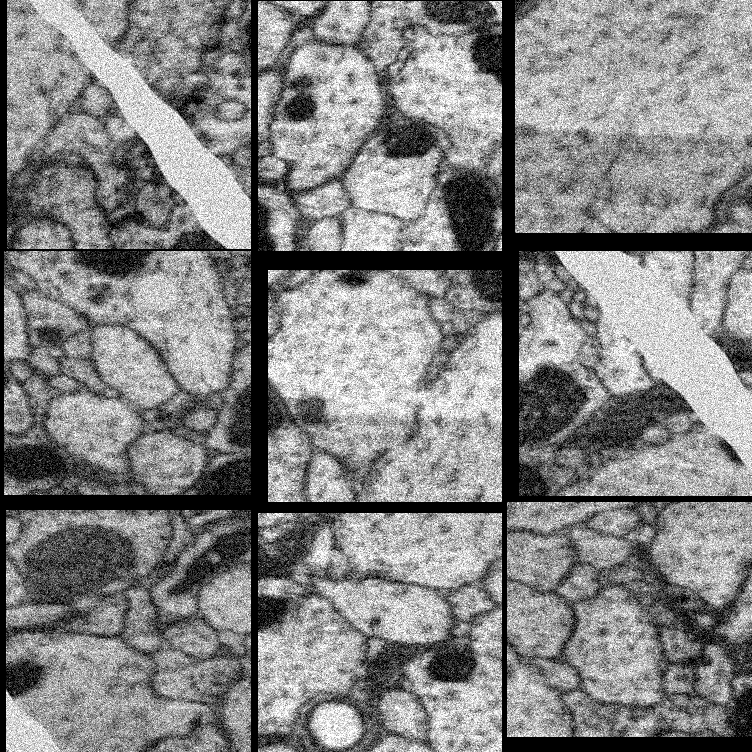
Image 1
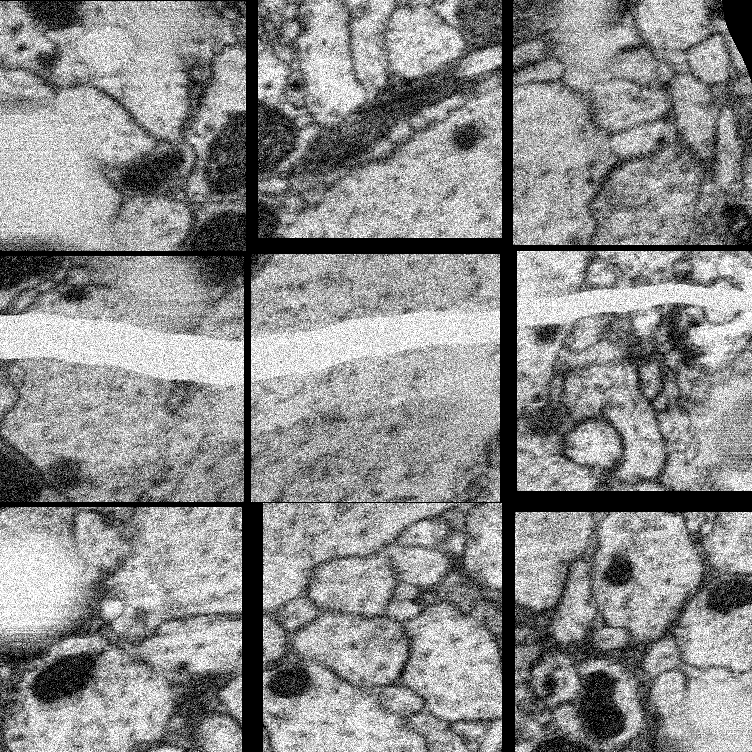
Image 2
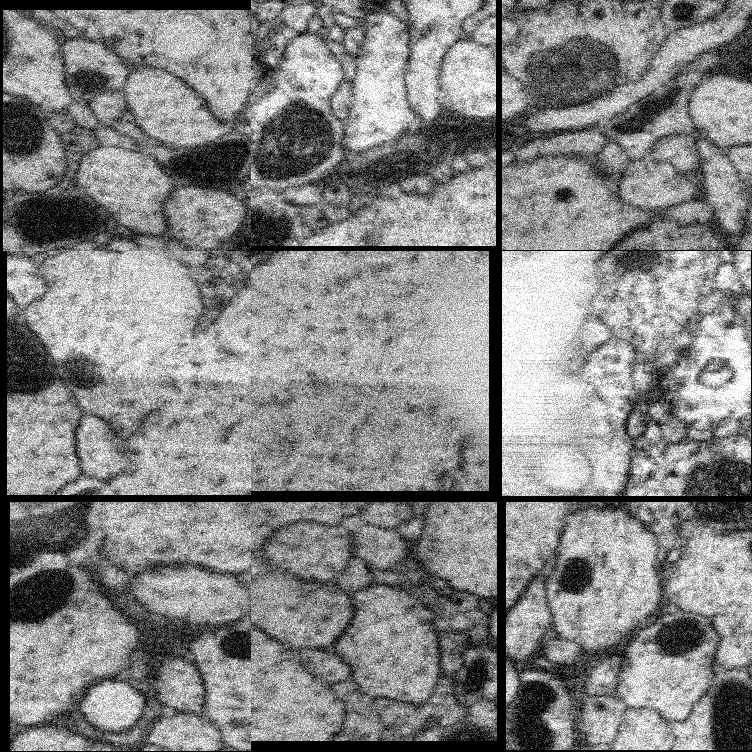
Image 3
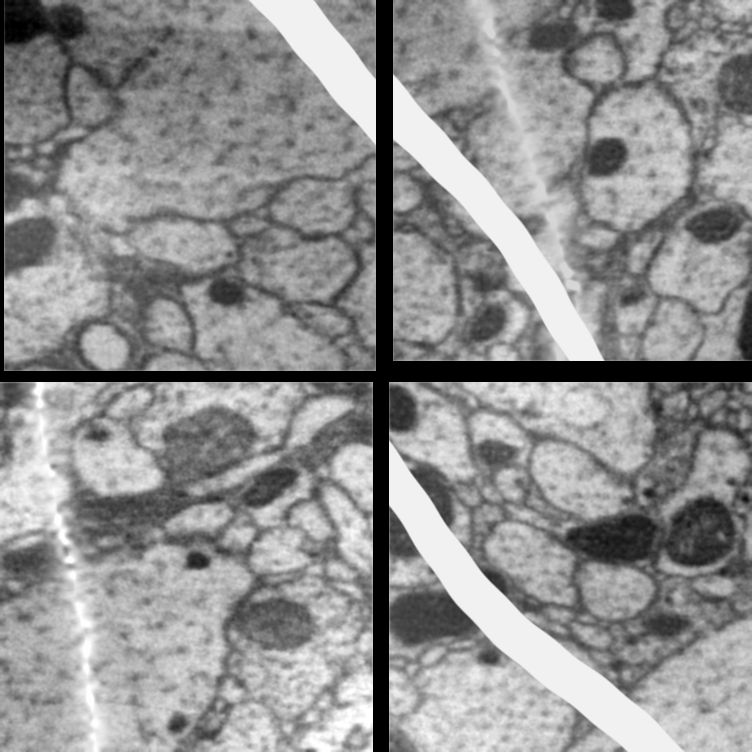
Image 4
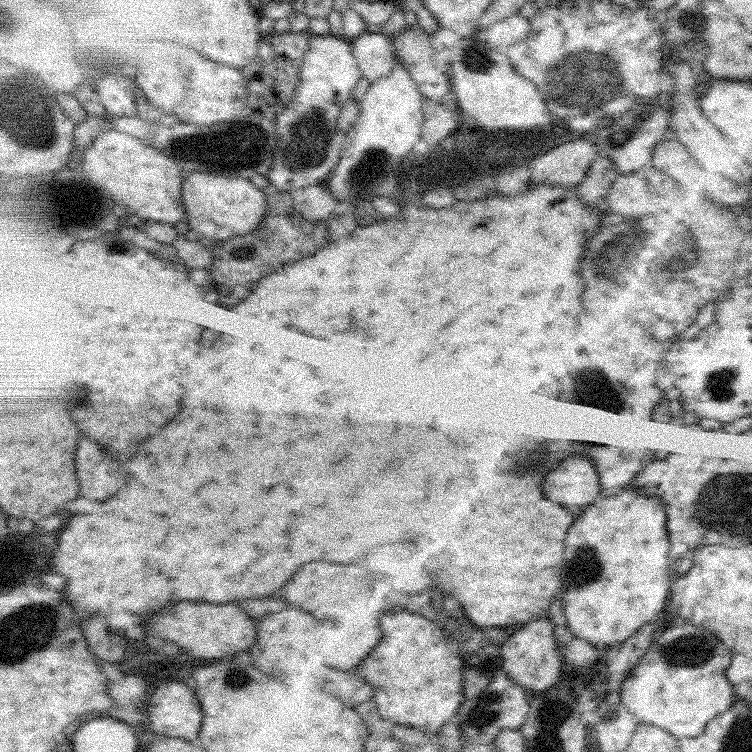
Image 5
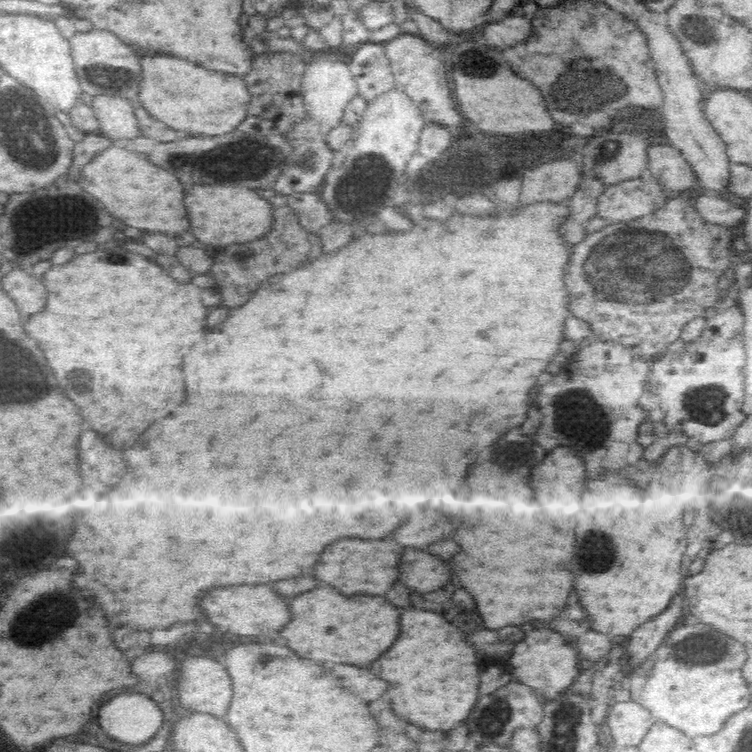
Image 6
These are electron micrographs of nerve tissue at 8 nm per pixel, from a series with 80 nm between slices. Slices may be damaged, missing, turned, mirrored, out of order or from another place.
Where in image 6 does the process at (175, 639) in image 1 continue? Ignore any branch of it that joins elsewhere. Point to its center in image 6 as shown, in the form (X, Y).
(666, 164)

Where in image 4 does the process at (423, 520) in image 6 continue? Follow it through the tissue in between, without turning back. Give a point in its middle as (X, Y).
(398, 159)

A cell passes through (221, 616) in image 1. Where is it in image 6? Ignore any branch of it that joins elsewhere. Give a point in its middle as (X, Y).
(733, 115)

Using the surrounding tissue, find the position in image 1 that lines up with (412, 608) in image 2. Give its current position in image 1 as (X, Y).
(594, 592)

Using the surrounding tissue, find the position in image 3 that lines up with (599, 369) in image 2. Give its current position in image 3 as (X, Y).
(580, 402)

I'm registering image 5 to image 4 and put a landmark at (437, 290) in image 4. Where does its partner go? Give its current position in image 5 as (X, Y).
(434, 669)

